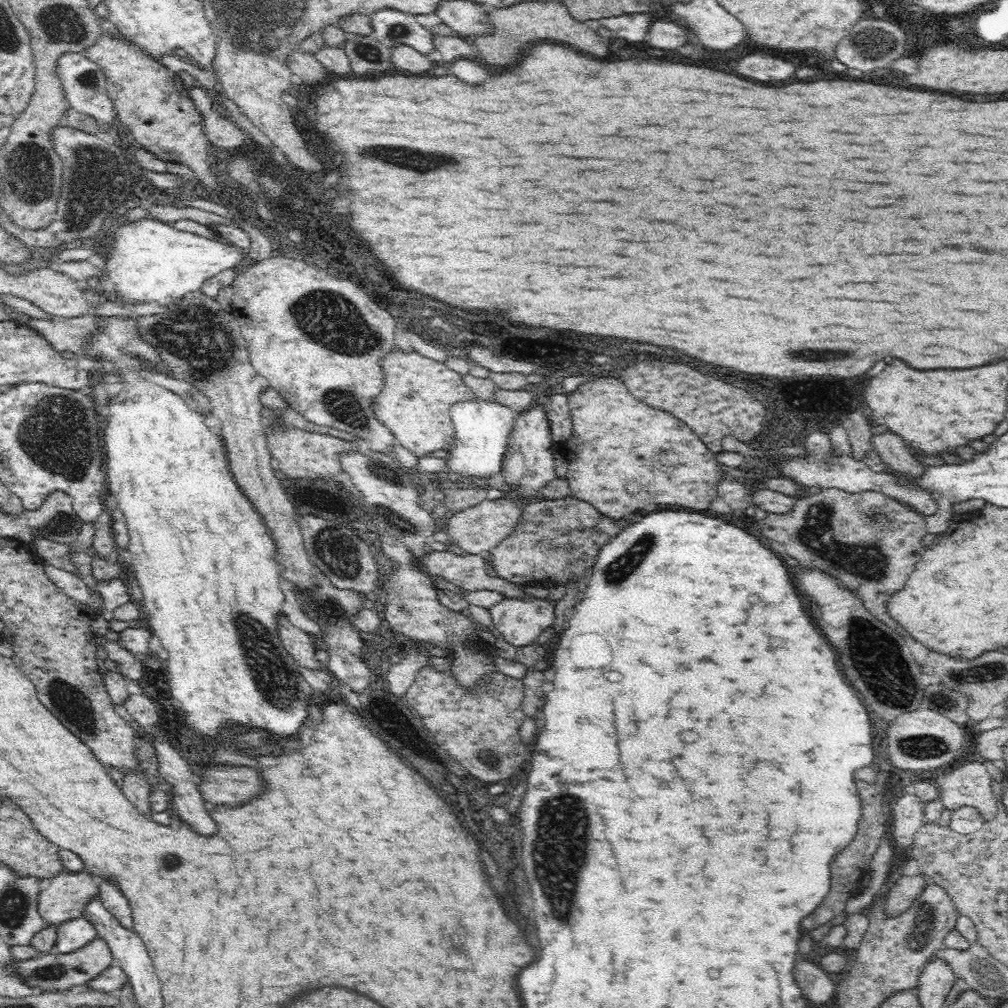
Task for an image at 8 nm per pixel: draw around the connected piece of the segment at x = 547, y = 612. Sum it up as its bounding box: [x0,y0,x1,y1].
[488,596,555,647]

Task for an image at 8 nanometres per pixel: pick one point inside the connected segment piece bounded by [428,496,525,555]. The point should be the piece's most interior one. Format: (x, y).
(476, 529)

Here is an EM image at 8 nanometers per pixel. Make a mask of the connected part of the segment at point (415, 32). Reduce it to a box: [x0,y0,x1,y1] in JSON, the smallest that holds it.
[370,9,435,55]

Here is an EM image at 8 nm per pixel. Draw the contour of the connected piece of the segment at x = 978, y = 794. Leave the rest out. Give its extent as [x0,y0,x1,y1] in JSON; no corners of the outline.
[935,761,998,820]

